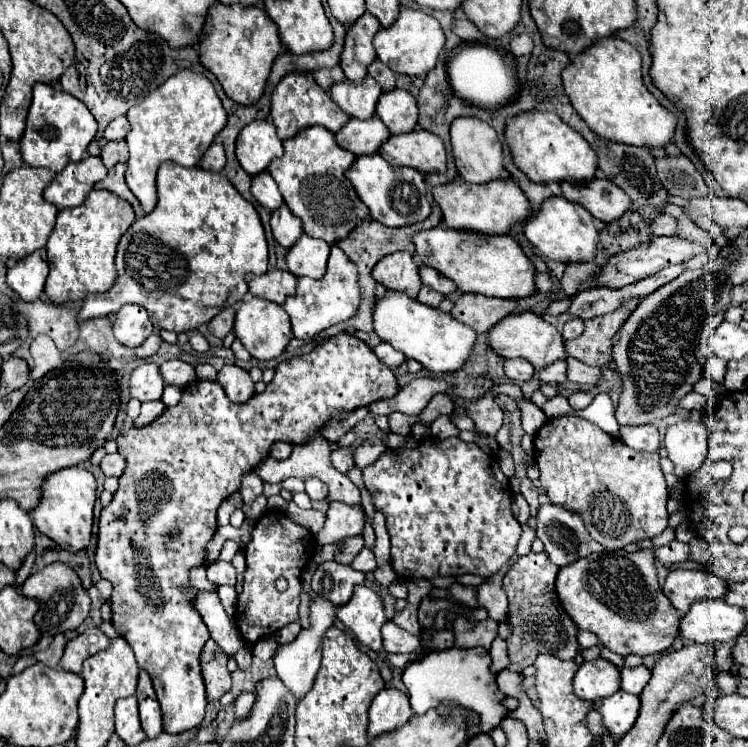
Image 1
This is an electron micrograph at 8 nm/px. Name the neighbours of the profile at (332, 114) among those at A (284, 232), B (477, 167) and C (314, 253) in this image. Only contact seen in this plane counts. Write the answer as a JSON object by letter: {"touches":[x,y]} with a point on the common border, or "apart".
{"A":"apart","B":"apart","C":"apart"}

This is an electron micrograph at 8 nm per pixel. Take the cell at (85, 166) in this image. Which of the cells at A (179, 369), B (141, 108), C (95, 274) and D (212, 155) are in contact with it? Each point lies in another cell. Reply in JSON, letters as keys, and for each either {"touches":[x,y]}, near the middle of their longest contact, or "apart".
{"A":"apart","B":"apart","C":{"touches":[77,205]},"D":"apart"}

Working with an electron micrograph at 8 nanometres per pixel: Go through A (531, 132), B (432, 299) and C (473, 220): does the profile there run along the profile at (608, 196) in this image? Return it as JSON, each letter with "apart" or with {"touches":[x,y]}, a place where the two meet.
{"A":{"touches":[577,182]},"B":"apart","C":"apart"}

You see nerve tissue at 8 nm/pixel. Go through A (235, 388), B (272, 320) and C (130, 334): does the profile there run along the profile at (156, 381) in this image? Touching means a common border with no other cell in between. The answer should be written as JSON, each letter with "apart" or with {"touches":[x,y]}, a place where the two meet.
{"A":"apart","B":"apart","C":"apart"}

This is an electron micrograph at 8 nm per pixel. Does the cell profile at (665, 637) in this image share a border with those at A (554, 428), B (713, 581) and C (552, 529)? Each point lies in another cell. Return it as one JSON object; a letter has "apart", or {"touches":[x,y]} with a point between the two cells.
{"A":{"touches":[613,549]},"B":{"touches":[671,602]},"C":{"touches":[581,558]}}

